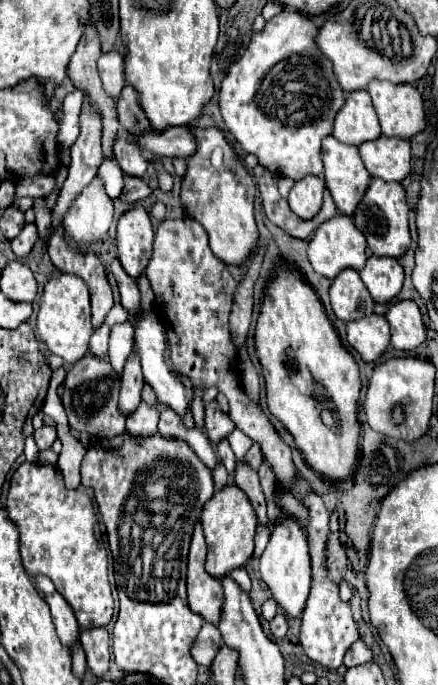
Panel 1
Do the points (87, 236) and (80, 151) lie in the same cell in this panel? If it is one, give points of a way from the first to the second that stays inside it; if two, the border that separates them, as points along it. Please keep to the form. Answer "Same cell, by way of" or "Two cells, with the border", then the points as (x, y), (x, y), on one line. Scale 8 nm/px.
Two cells, with the border (62, 225), (66, 209), (71, 205), (74, 197), (77, 197), (78, 193), (98, 175)

